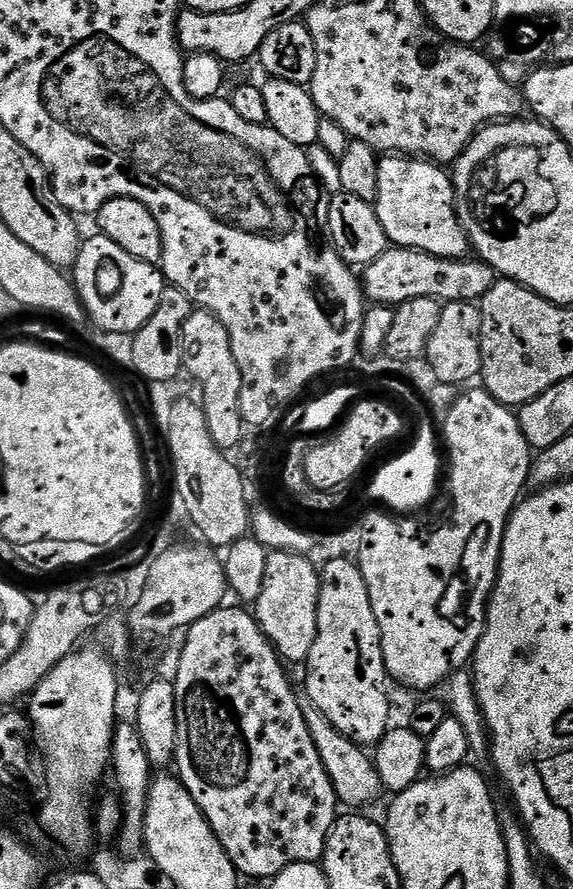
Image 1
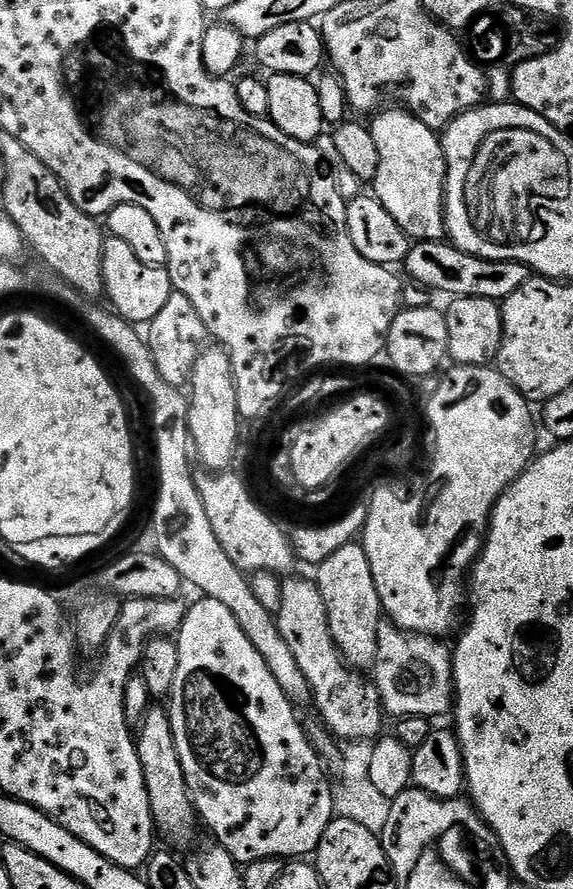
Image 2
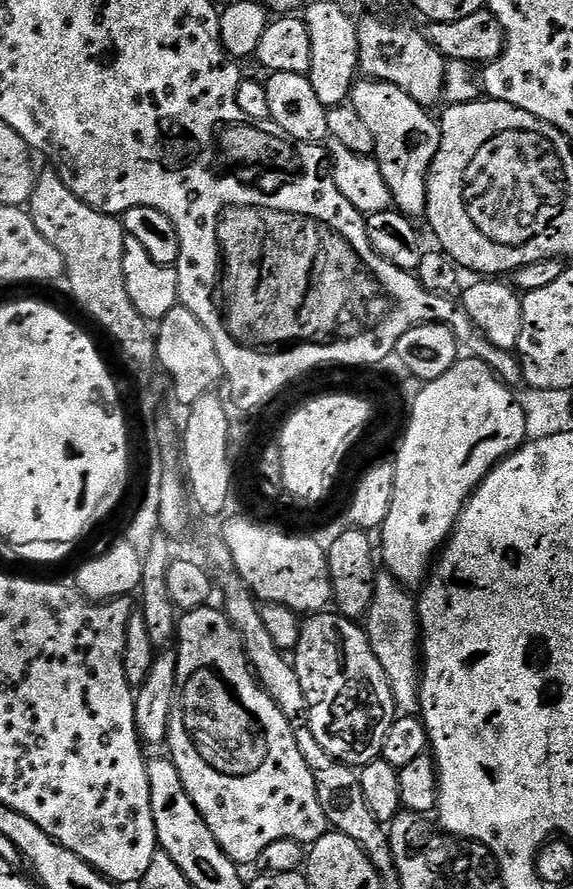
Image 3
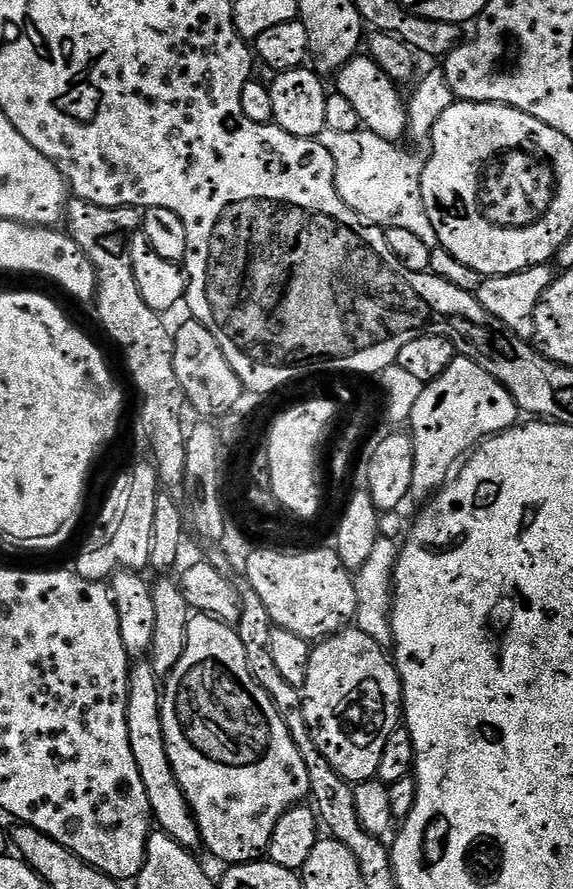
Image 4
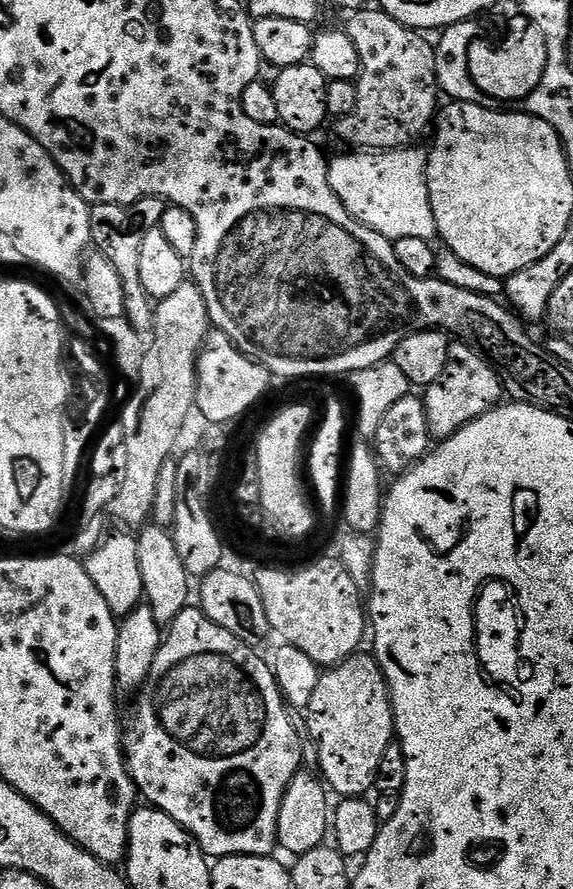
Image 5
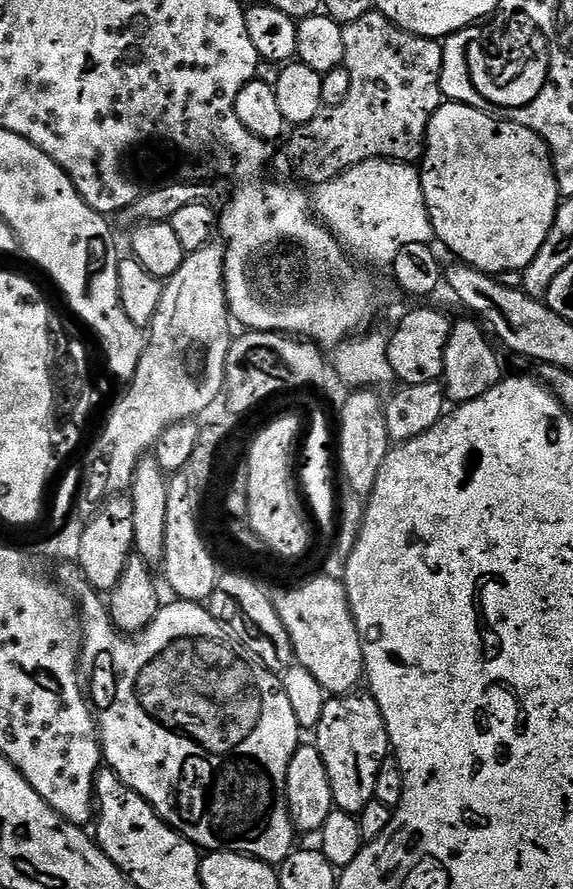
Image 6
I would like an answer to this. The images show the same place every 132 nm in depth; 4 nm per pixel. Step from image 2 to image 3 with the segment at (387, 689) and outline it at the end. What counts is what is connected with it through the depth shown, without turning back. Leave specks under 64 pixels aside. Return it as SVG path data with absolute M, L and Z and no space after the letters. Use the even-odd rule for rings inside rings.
M382 572L376 577L374 598L372 605L368 608L368 613L364 617L364 629L371 642L371 649L375 656L382 663L382 668L390 679L391 690L394 694L397 709L404 714L414 714L420 707L420 678L422 675L420 669L420 637L419 628L419 609L415 599L410 598L409 592L400 581L394 579L391 573Z

